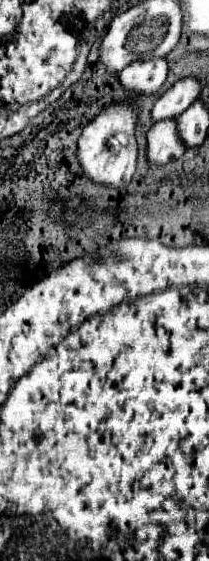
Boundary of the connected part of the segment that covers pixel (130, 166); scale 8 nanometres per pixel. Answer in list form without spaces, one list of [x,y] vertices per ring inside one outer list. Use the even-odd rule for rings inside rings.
[[[122,100],[118,104],[110,104],[102,108],[102,112],[86,124],[82,136],[78,140],[78,160],[86,176],[90,176],[96,184],[110,184],[114,188],[124,188],[134,172],[136,172],[136,120],[138,110],[130,100]]]

